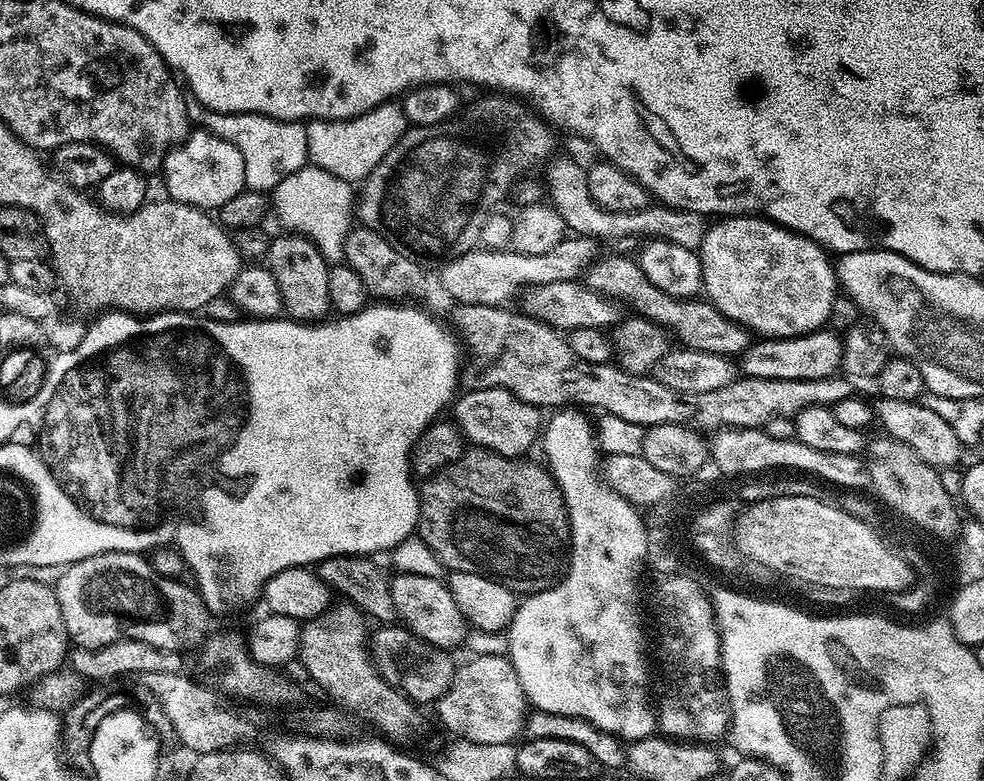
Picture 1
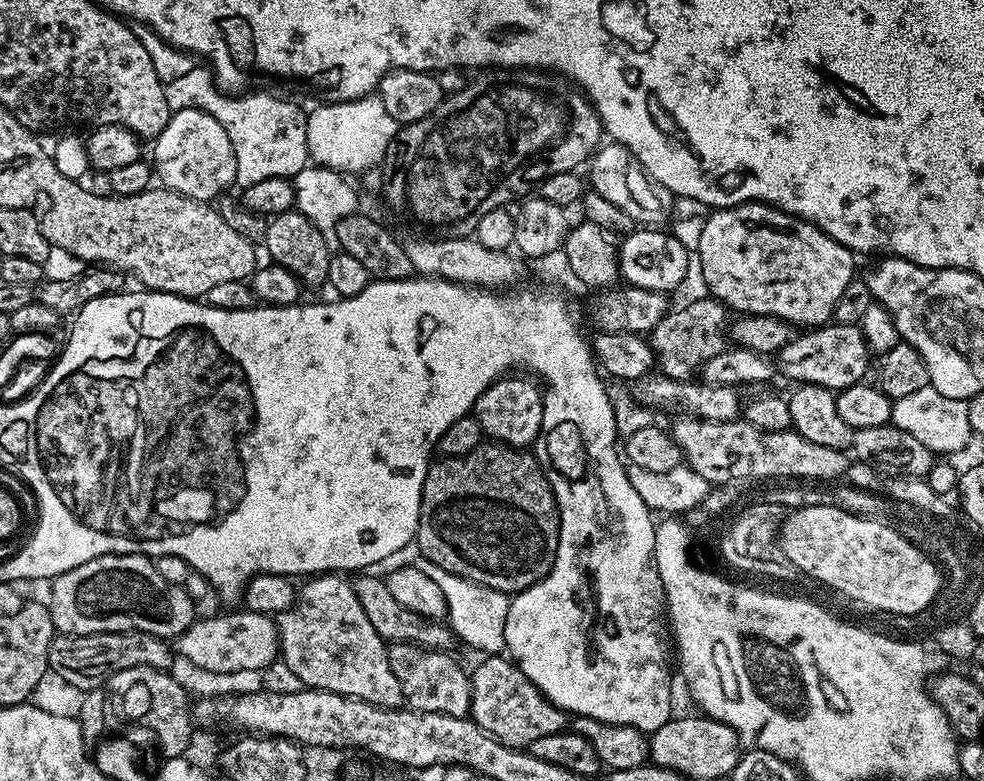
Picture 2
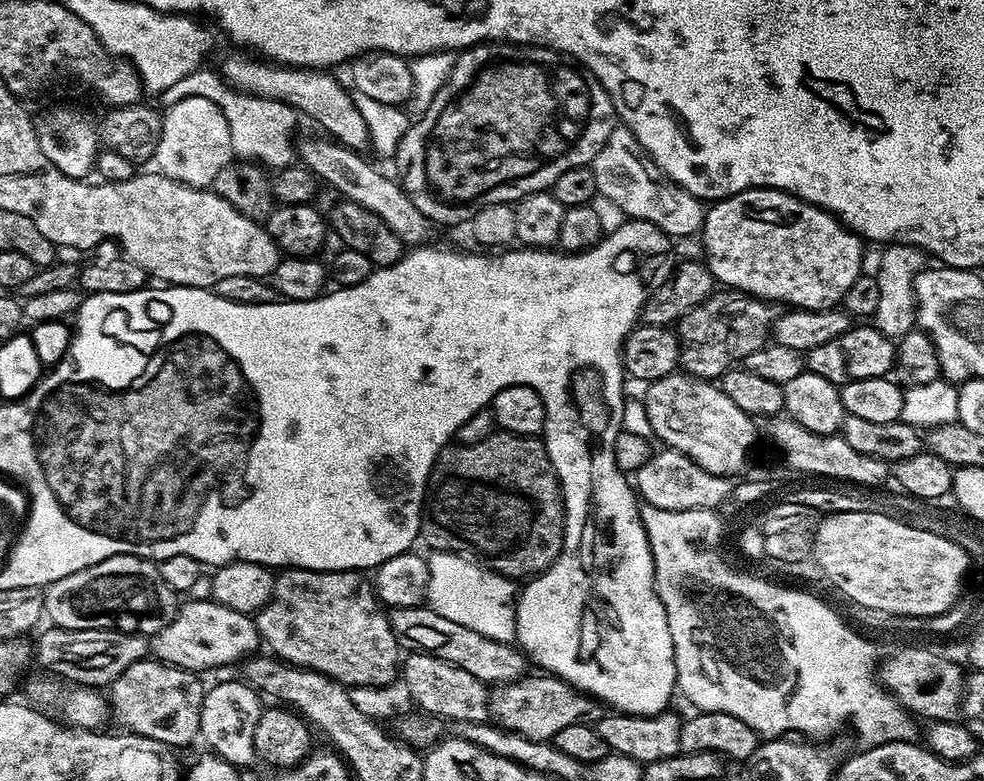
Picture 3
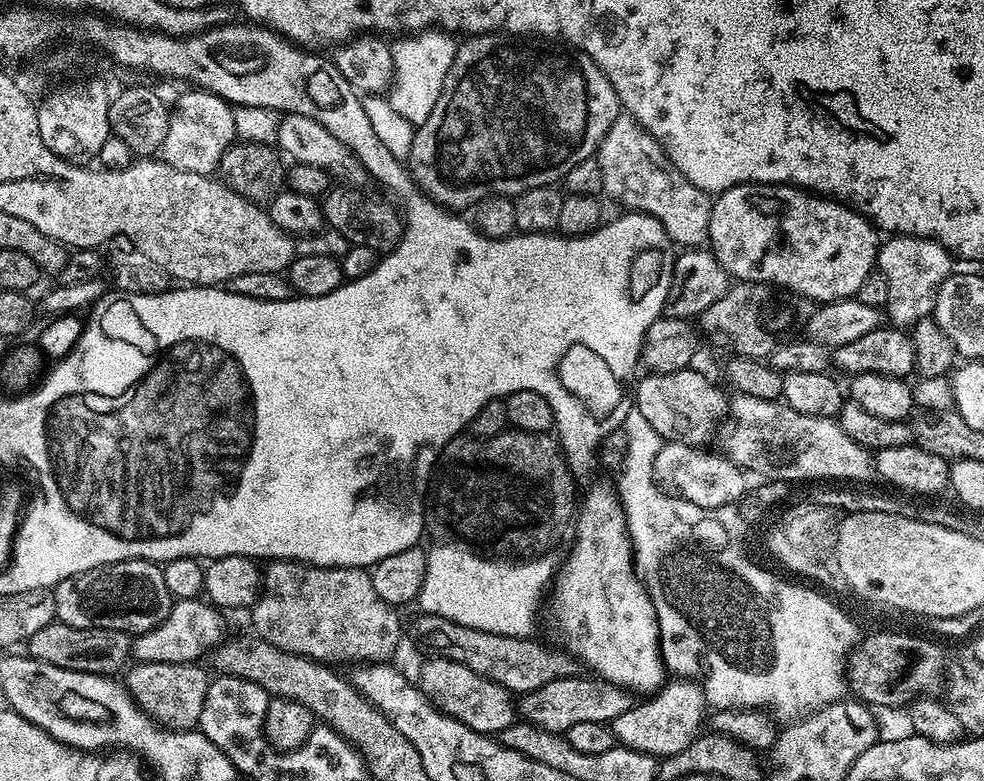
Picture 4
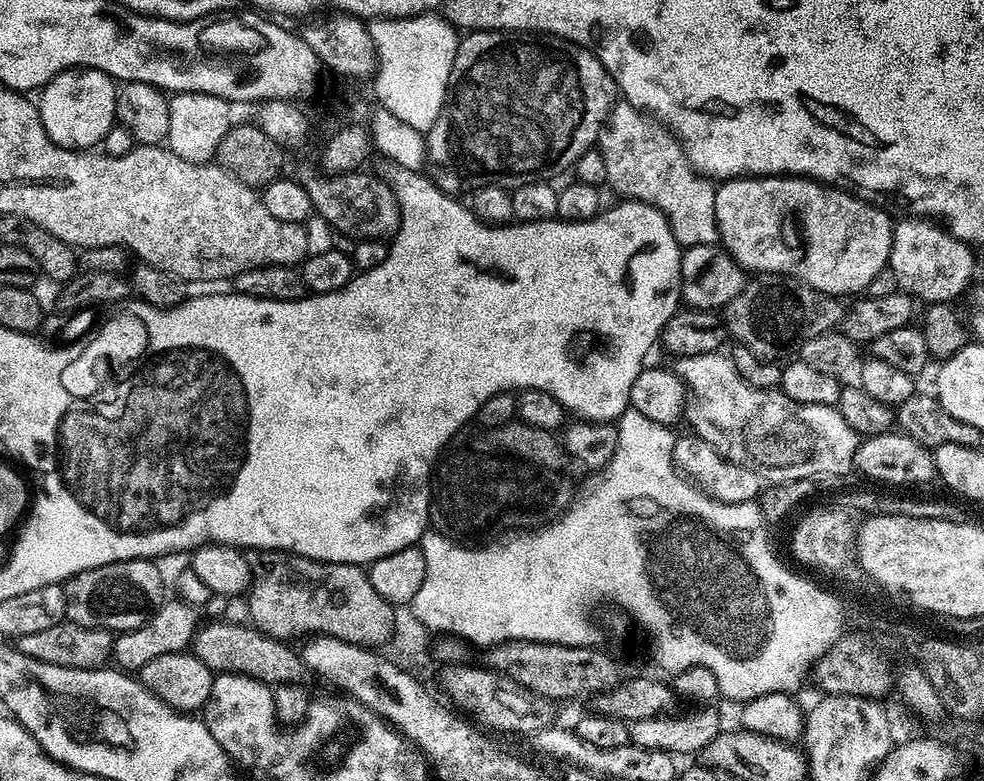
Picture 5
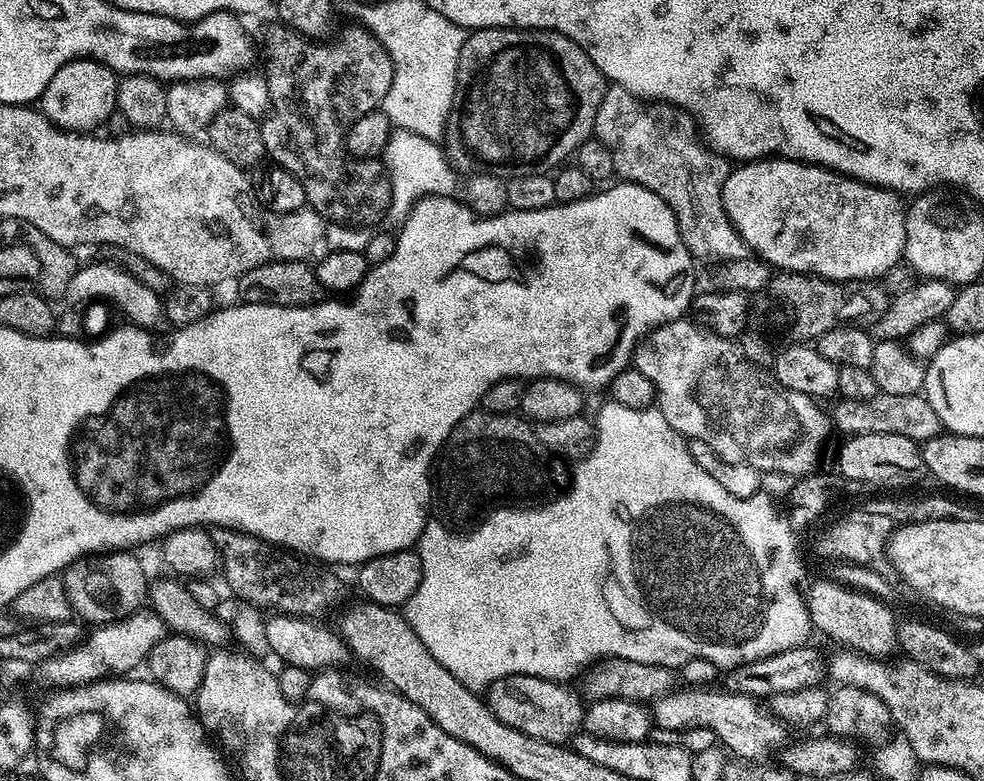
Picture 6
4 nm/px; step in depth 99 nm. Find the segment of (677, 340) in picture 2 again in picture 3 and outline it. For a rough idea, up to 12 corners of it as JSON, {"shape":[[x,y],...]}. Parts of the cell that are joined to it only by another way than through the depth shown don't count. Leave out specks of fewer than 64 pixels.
{"shape":[[716,290],[678,321],[680,368],[715,381],[769,343],[773,305]]}

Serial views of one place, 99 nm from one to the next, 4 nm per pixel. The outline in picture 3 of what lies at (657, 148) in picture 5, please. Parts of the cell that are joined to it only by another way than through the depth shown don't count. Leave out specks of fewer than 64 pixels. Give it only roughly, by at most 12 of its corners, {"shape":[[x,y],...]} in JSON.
{"shape":[[617,126],[590,166],[597,193],[669,238],[705,205]]}

